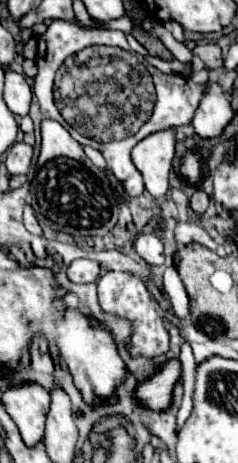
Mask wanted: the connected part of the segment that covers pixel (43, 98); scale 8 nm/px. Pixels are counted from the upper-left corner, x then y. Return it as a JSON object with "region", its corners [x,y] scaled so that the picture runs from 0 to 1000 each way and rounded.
{"region":[[[218,45],[202,54],[202,67],[160,84],[160,123],[151,123],[151,145],[160,145],[160,162],[143,171],[143,205],[160,210],[176,248],[193,257],[227,257],[244,266],[261,266],[286,279],[286,266],[261,257],[261,248],[244,244],[235,227],[227,227],[227,210],[218,210],[218,184],[227,184],[227,162],[244,153],[244,145],[269,136],[269,127],[286,119],[311,119],[328,110],[345,110],[353,102],[378,97],[479,97],[504,102],[521,110],[546,106],[529,80],[513,67],[437,67],[437,63],[378,63],[378,58],[345,58],[328,50],[286,50],[286,45]]]}

